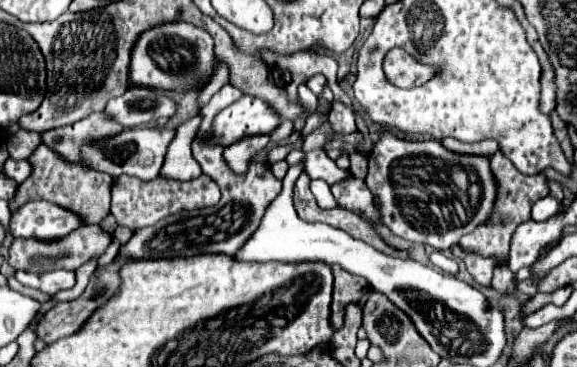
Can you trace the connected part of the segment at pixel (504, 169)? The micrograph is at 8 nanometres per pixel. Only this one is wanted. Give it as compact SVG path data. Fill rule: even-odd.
M498 150L492 160L490 160L490 170L492 170L492 176L494 176L494 182L496 182L496 210L492 212L492 218L484 224L480 224L474 232L462 236L462 240L458 242L460 250L462 252L474 252L474 254L480 254L480 256L486 256L486 258L494 258L496 264L506 264L508 260L508 254L510 254L510 240L512 240L512 234L516 230L518 224L530 220L530 210L532 210L532 204L544 196L548 196L548 182L542 174L536 174L536 176L526 176L522 172L518 172L514 168L514 164Z

